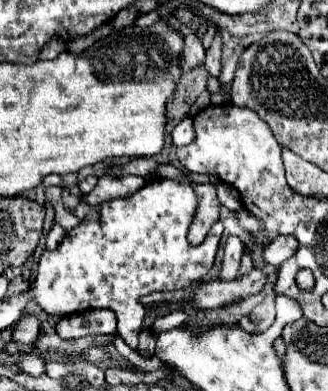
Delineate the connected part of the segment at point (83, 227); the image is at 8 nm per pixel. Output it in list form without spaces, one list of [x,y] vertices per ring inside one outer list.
[[[187,176],[183,180],[157,178],[145,184],[133,196],[103,202],[99,206],[97,220],[83,220],[63,238],[57,250],[53,252],[45,250],[41,254],[37,280],[33,290],[27,292],[27,298],[37,300],[37,304],[49,314],[75,314],[91,308],[109,308],[117,314],[121,338],[135,350],[141,332],[139,296],[193,286],[195,282],[201,282],[203,276],[213,266],[223,224],[213,224],[211,230],[207,232],[207,238],[199,246],[193,246],[187,240],[187,232],[195,218],[195,212],[197,212],[197,194]]]

